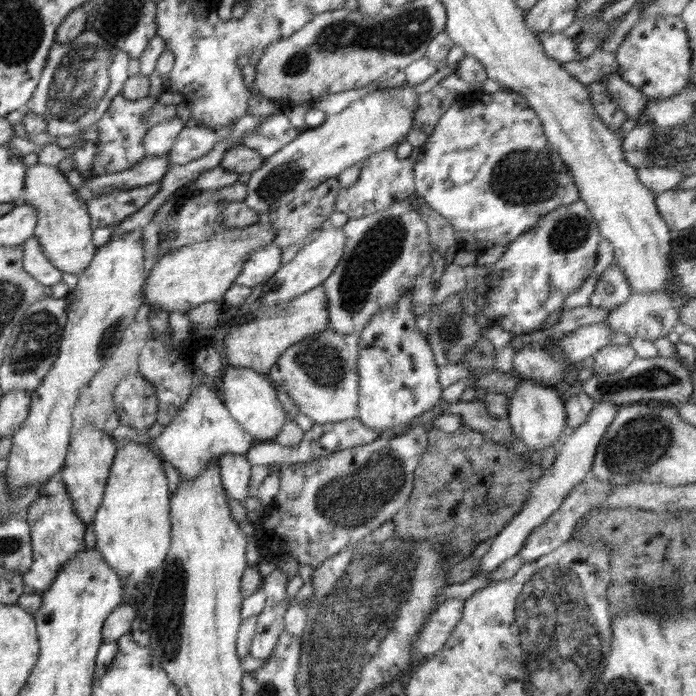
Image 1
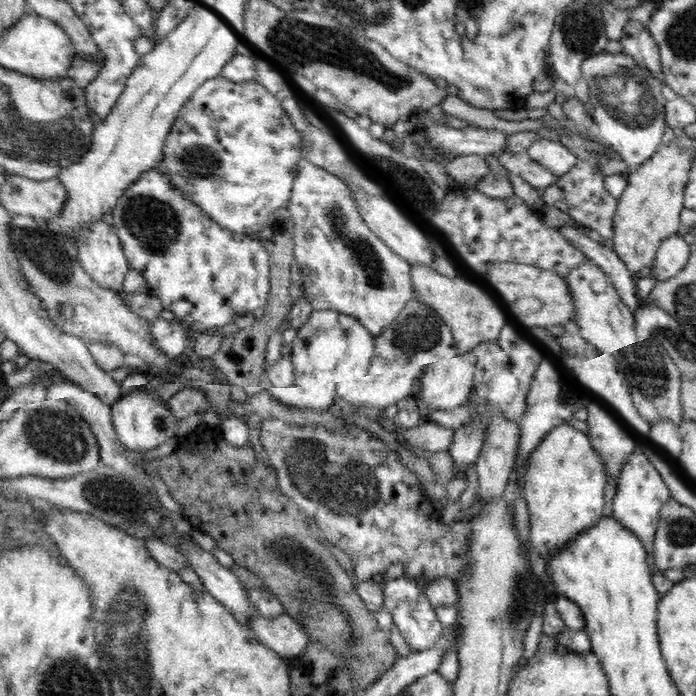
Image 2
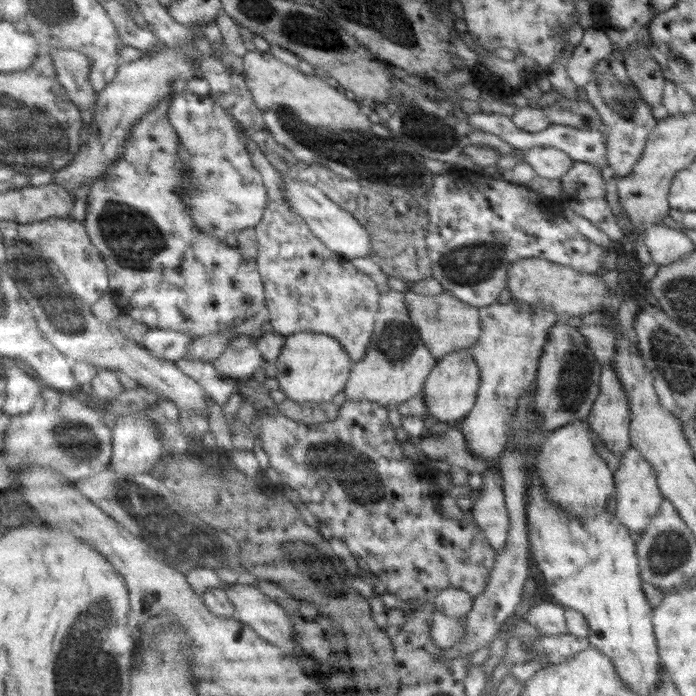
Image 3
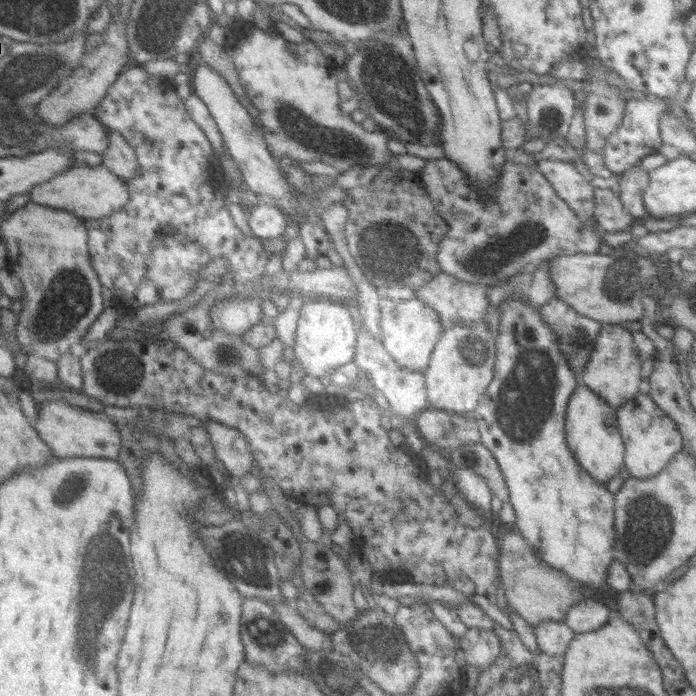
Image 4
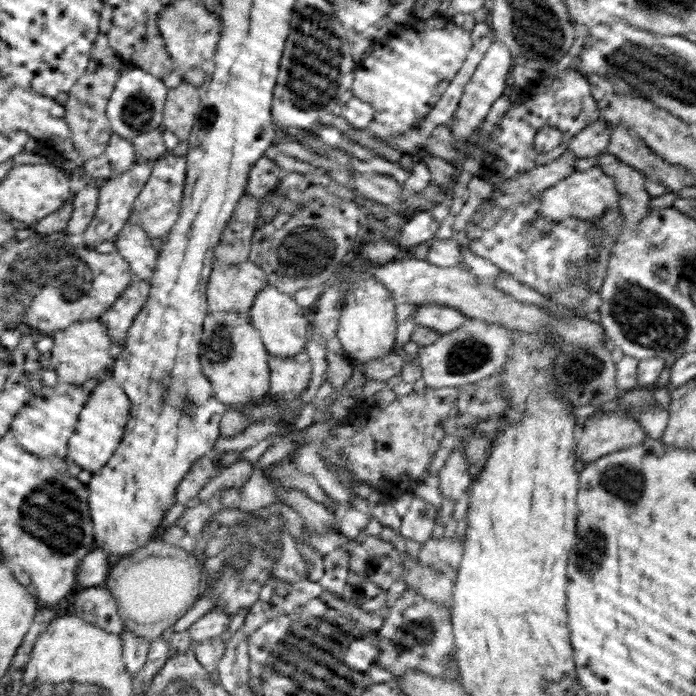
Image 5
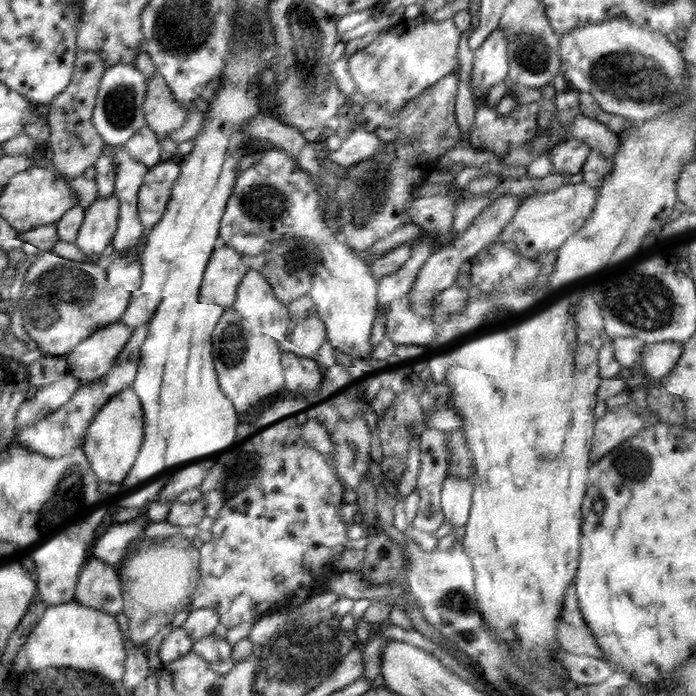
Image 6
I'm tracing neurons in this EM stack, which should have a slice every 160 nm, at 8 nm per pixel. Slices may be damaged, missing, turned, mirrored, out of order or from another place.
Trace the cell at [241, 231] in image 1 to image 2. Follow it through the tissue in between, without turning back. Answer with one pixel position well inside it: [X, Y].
[523, 296]

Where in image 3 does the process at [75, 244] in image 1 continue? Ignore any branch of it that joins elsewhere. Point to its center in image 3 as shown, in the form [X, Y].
[680, 139]

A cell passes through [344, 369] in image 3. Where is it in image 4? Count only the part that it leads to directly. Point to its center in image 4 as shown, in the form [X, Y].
[326, 336]

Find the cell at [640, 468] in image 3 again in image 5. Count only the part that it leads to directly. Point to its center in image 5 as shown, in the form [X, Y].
[43, 426]

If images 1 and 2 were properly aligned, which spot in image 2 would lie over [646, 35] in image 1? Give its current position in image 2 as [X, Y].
[67, 28]

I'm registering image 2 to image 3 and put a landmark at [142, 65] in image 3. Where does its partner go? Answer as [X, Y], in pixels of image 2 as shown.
[162, 56]

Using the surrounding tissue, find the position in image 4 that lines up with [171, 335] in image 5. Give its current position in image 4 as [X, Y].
[524, 335]

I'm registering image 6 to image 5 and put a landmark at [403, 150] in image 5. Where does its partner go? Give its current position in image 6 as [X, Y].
[395, 158]

